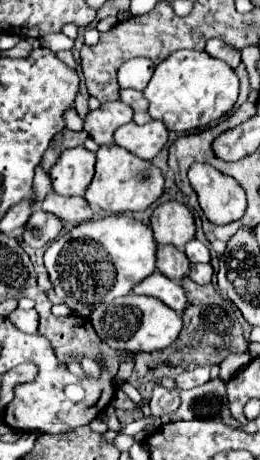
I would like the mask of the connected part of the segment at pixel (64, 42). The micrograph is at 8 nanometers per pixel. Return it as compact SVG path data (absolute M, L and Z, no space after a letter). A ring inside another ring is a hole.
M62 32L58 34L48 34L44 38L40 38L40 44L46 48L52 48L52 52L60 52L60 50L72 50L74 42L70 38L66 38Z

